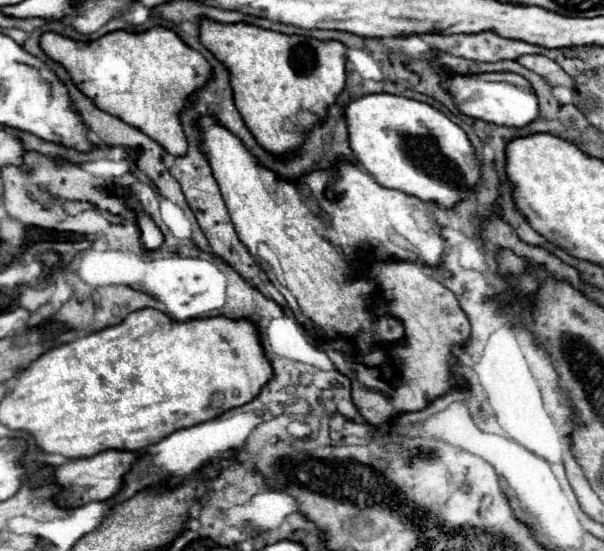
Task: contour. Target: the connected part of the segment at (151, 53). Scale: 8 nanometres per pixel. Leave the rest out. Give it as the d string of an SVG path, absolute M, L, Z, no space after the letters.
M155 25L143 33L111 31L97 41L73 41L61 33L47 31L39 37L39 45L49 59L67 69L77 89L99 109L137 127L171 155L179 157L187 153L177 113L183 109L185 97L207 83L211 67L175 31Z

